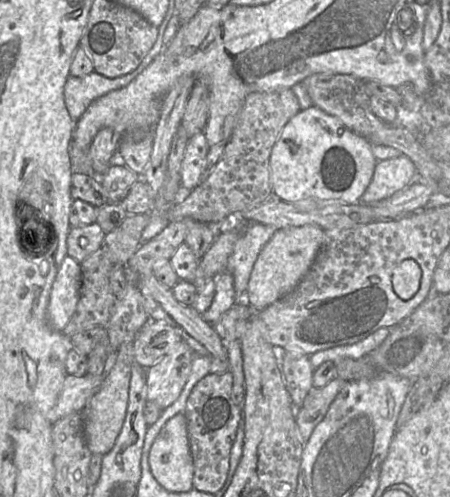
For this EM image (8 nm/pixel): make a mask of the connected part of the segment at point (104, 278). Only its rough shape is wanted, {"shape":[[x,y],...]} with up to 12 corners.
{"shape":[[149,213],[128,214],[80,263],[68,338],[107,326],[117,300],[114,266],[127,265],[142,243]]}

